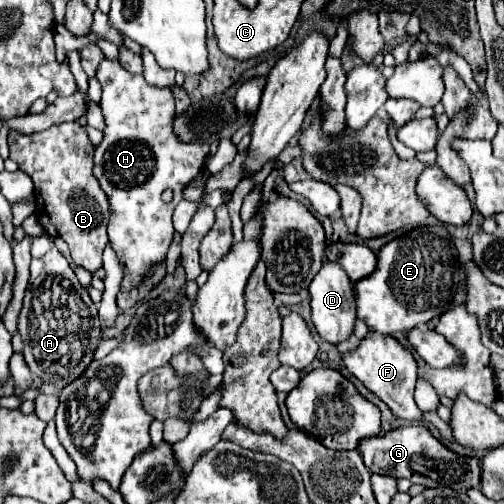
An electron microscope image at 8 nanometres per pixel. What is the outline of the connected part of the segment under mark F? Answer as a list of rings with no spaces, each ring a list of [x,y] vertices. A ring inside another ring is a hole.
[[[370,332],[366,336],[366,340],[362,340],[360,346],[354,352],[344,354],[342,360],[348,368],[348,372],[352,376],[356,376],[370,392],[374,392],[392,410],[392,414],[396,418],[410,420],[410,422],[420,422],[422,420],[422,412],[418,410],[418,406],[414,402],[414,386],[416,386],[416,380],[418,380],[416,360],[394,338]]]

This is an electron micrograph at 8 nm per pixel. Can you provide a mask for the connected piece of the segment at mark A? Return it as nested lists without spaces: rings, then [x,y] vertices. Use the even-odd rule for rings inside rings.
[[[56,246],[44,258],[32,260],[30,282],[18,316],[18,330],[24,342],[24,360],[30,372],[58,392],[68,382],[80,378],[94,360],[94,352],[102,336],[102,322],[88,290],[80,286],[70,264]]]

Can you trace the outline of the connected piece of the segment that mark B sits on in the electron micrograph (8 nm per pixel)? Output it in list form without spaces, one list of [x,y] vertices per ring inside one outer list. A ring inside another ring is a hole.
[[[66,122],[66,124],[58,124],[54,128],[42,130],[38,134],[18,134],[18,132],[10,132],[8,136],[8,144],[10,144],[10,158],[20,166],[20,170],[24,170],[32,182],[34,182],[34,192],[36,192],[36,218],[42,224],[42,228],[54,236],[60,238],[68,244],[72,260],[76,262],[76,266],[86,268],[88,272],[96,272],[98,268],[102,268],[102,252],[108,244],[108,236],[106,236],[106,226],[108,226],[108,198],[104,194],[104,190],[100,188],[98,180],[92,174],[92,152],[94,146],[84,130],[82,124],[78,122]]]

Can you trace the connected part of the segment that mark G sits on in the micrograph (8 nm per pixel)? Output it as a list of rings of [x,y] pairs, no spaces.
[[[420,424],[402,426],[386,434],[366,438],[362,444],[358,444],[358,452],[362,454],[364,464],[372,474],[406,478],[412,480],[412,484],[422,484],[428,488],[446,486],[460,492],[480,486],[480,462],[476,458],[456,456],[446,446],[442,446],[442,442],[436,440],[426,426]]]

